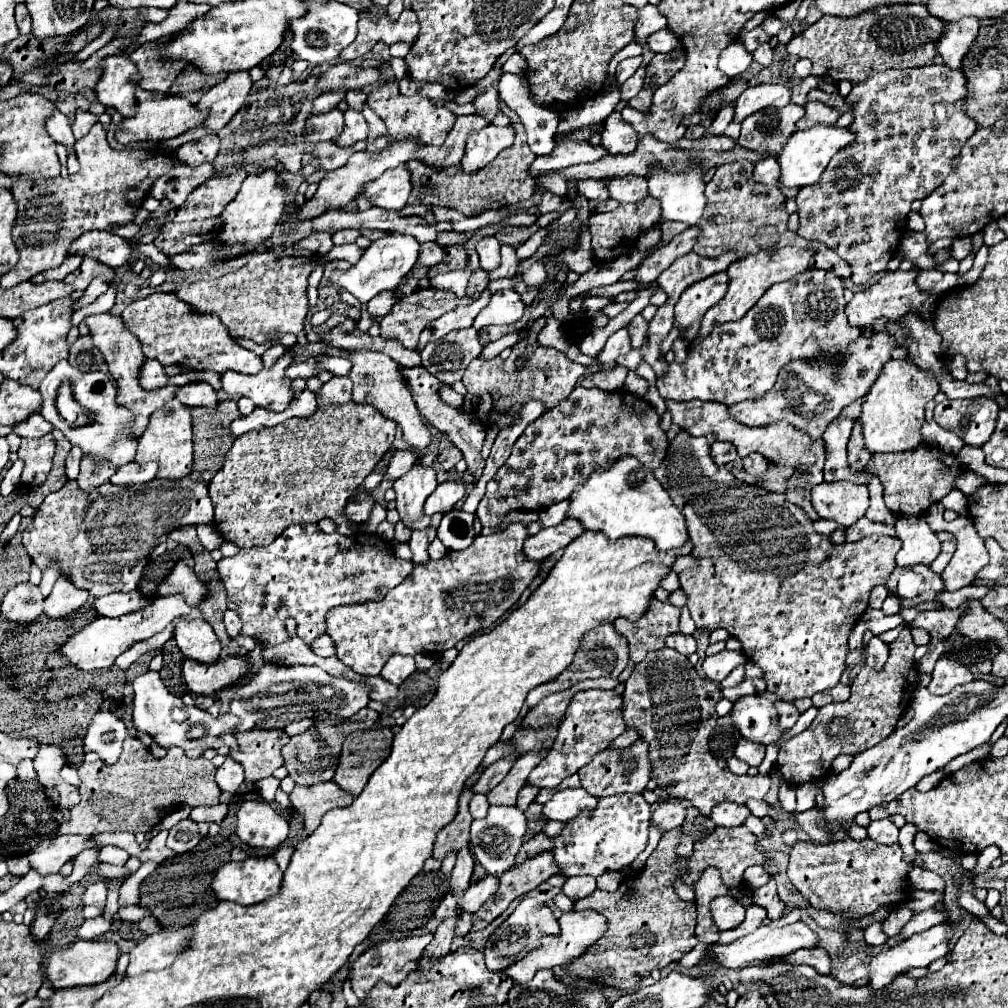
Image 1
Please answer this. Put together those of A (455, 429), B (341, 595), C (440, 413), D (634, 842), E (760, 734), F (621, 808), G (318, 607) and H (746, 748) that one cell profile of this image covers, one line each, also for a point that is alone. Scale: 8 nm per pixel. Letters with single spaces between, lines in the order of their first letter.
A C
B G
D F
E
H

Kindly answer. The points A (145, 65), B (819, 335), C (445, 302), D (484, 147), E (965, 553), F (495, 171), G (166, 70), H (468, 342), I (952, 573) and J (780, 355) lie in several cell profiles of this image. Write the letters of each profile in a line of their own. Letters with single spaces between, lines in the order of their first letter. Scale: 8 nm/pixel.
A G
B J
C
D
E I
F
H

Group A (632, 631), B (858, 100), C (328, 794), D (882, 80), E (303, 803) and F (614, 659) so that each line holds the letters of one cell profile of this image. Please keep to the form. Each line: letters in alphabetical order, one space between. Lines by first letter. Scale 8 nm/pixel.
A
B D
C E
F

